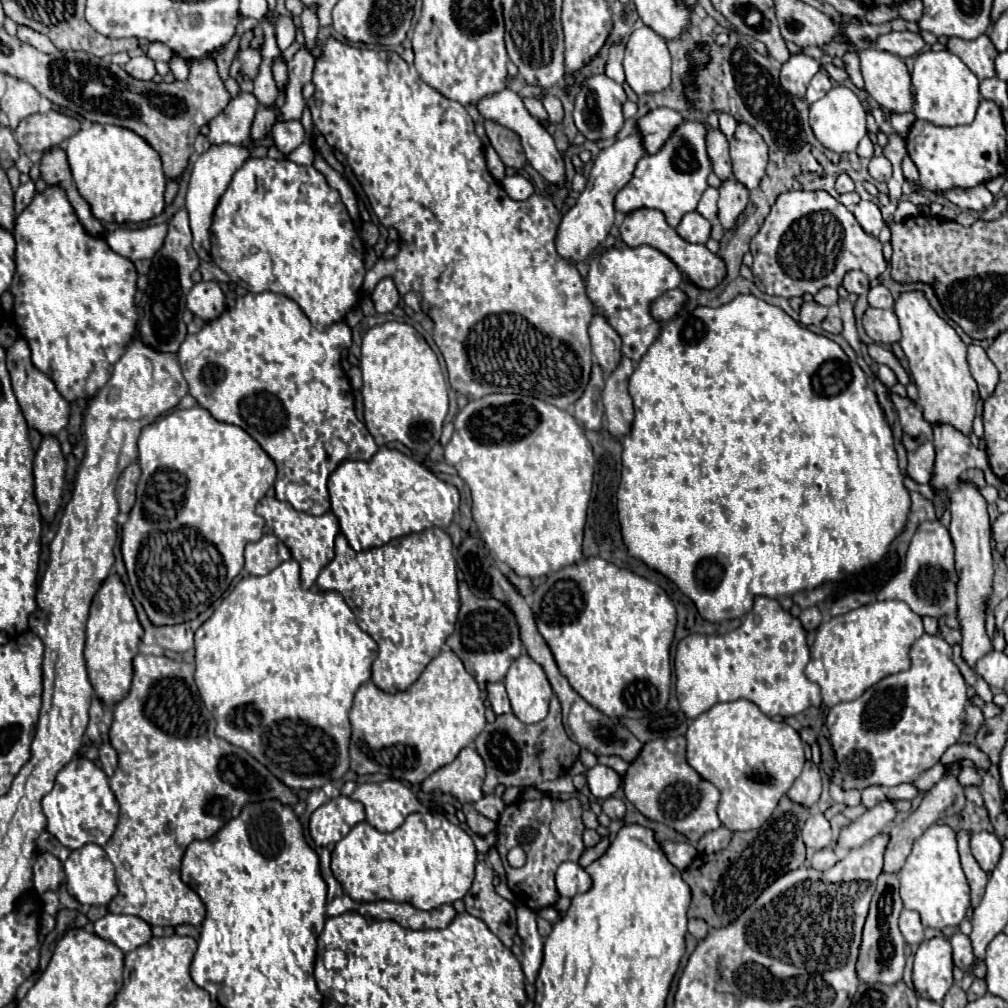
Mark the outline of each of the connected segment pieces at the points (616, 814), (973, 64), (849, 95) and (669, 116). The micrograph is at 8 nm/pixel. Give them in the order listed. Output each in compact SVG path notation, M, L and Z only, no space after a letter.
M616 797L604 799L604 801L602 801L602 811L604 811L610 819L624 819L624 815L626 815L624 803L622 803L620 799L616 799Z
M980 35L974 41L950 37L946 43L946 49L950 53L958 55L978 79L988 79L988 77L996 75L994 59L996 59L998 51L994 49L992 41L986 35Z
M838 85L834 89L830 89L820 101L812 103L810 105L810 125L812 125L812 131L816 135L816 139L836 151L836 153L850 153L850 151L856 151L860 139L866 135L866 111L860 103L860 99L856 97L854 91L850 91L848 87L844 85Z
M658 107L654 111L648 111L644 117L640 117L636 121L636 125L638 125L638 133L642 137L644 151L654 155L680 123L682 123L680 113L666 109L666 107Z

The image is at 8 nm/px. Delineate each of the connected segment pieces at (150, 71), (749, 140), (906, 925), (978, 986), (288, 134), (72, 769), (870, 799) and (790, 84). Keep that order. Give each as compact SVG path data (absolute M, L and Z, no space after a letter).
M140 55L140 57L134 57L126 63L124 67L132 77L136 79L144 79L144 81L150 81L154 75L156 75L156 69L154 69L154 61L148 57L148 55Z
M740 123L730 139L730 157L734 177L748 189L754 189L760 183L768 163L768 147L760 133L756 133L750 125Z
M904 909L900 915L900 931L910 945L920 945L924 941L924 927L920 923L920 915L916 911Z
M976 979L972 981L972 987L968 989L968 1001L974 1001L978 997L982 997L986 993L986 981L984 979Z
M276 121L272 127L272 139L280 153L292 153L304 141L304 127L300 121Z
M74 757L56 775L54 789L42 799L42 809L48 819L46 831L68 849L78 849L86 843L104 845L118 823L118 801L108 785L108 777L86 757Z
M872 785L872 787L868 787L868 789L862 791L862 805L870 809L876 803L884 801L884 797L886 797L886 789L884 787L878 787L878 785Z
M792 55L780 71L780 85L794 97L804 99L808 81L820 71L820 63L806 55Z

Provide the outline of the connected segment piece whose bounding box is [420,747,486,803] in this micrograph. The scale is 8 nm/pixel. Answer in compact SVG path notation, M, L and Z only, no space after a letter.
M462 749L456 759L434 771L420 787L424 793L450 793L460 803L474 803L482 797L482 783L486 771L484 761L476 749Z

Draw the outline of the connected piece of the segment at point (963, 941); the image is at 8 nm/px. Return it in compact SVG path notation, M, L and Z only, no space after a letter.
M956 931L956 933L950 937L950 945L952 945L954 965L960 967L962 971L970 971L974 953L972 953L972 943L970 943L968 935L964 935L962 931Z

